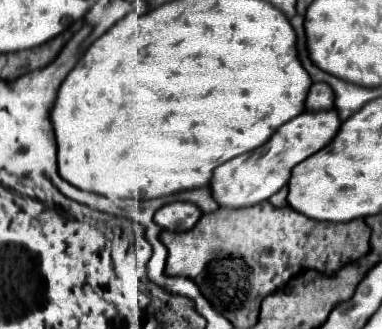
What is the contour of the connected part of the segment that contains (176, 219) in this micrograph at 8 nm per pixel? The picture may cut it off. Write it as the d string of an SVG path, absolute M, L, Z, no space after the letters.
M169 203L165 207L161 207L153 221L169 231L189 231L201 217L203 213L199 211L199 207L195 207L193 203Z

